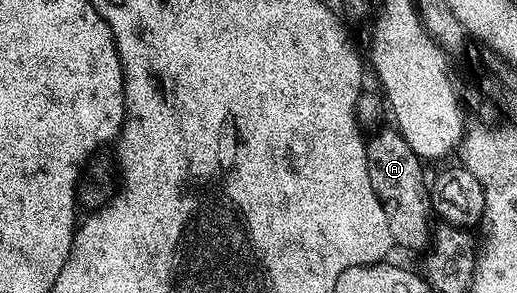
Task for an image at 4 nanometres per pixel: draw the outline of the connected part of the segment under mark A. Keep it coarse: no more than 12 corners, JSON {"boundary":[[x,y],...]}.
{"boundary":[[389,127],[366,141],[390,235],[427,250],[434,232],[425,162]]}

